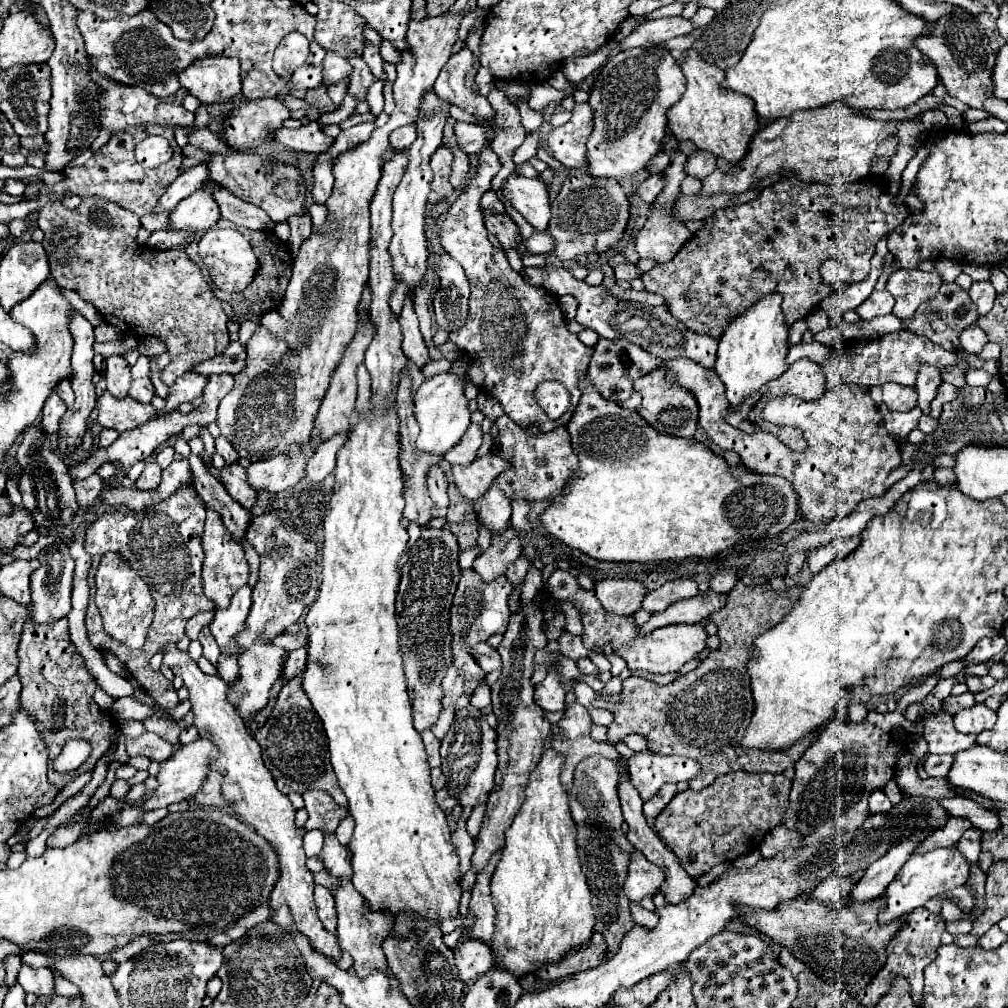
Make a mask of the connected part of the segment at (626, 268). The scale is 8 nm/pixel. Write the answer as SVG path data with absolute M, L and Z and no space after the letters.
M622 265L622 267L616 267L614 269L616 273L616 279L622 279L622 281L634 281L638 275L640 275L640 269L636 265Z

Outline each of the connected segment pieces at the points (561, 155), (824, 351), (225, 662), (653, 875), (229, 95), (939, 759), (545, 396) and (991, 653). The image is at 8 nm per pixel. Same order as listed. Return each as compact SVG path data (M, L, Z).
M576 103L570 123L556 127L548 137L548 151L566 167L582 167L586 161L586 141L592 133L592 107Z
M798 343L794 347L790 347L788 351L788 363L792 365L798 359L812 359L816 363L822 363L826 357L830 355L830 347L822 345L822 343Z
M226 653L220 655L218 675L220 675L226 683L236 681L236 677L238 677L238 663L236 663L236 659L238 659L238 655L226 655Z
M632 851L628 877L624 883L624 891L630 897L630 901L640 901L646 895L652 897L654 893L658 893L662 883L664 873L660 871L660 867L652 865L640 851Z
M206 57L194 61L178 77L182 87L206 105L232 101L240 95L240 61L236 57Z
M928 755L924 761L924 771L930 777L946 777L954 763L954 755Z
M556 381L540 383L540 387L536 389L536 399L538 399L538 405L546 411L546 415L550 419L560 417L568 409L568 401L570 401L564 385L560 385Z
M994 635L994 637L984 637L978 641L978 645L966 655L968 665L978 665L978 663L986 663L994 657L1000 655L1000 651L1006 647L1006 639L1002 635Z

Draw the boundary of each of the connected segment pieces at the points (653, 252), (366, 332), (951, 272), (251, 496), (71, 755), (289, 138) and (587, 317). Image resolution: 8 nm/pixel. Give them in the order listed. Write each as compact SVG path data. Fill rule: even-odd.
M654 207L652 215L646 219L636 237L636 253L640 257L650 257L656 263L670 261L690 237L692 233L686 229L686 225L672 219L672 211Z
M366 285L364 293L362 293L362 299L360 299L360 307L358 307L356 335L352 337L352 343L348 343L348 351L344 351L344 359L340 361L340 367L336 367L336 371L332 373L332 383L330 383L326 395L324 395L324 401L322 401L320 411L318 411L318 417L314 421L314 425L322 431L322 439L330 439L332 435L344 431L356 419L356 411L354 411L354 401L356 401L356 367L364 361L364 351L368 349L368 343L372 341L372 335L376 333L376 325L372 323L372 315L370 315L370 303L372 303L372 291Z
M944 259L944 261L936 261L936 269L942 273L942 277L944 277L944 283L952 283L958 275L960 275L960 271L962 271L962 267L960 267L960 263L956 263L954 259Z
M238 463L226 465L220 471L220 477L224 481L224 487L228 487L228 493L232 495L232 499L236 499L244 509L248 509L252 513L256 507L256 501L258 501L258 493L254 493L252 487L248 487L246 469L240 467Z
M72 739L64 745L62 753L54 759L54 767L58 773L66 773L66 769L76 769L76 763L84 763L90 755L90 743L88 741L80 741L80 739ZM60 763L68 763L68 765L60 765Z
M316 121L300 127L300 129L278 129L276 131L276 139L282 145L288 145L290 149L296 151L304 151L304 153L326 153L330 151L330 147L334 145L332 137L326 137L320 129L320 125L316 125Z
M546 263L542 267L546 273L542 287L550 294L561 297L563 294L574 295L578 299L578 313L576 321L582 327L594 329L600 337L606 339L628 339L634 345L640 345L652 355L658 355L666 361L670 359L692 359L694 363L700 363L702 367L714 369L716 363L716 349L718 349L718 339L712 339L710 335L700 335L694 331L688 331L684 323L676 321L674 315L666 307L652 307L652 305L640 305L634 301L624 301L614 297L606 287L590 287L584 281L578 281L572 277L572 273L566 267L556 267Z

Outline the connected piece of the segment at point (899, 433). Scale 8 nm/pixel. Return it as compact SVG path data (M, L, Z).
M914 407L914 409L904 411L904 413L892 413L890 411L884 415L884 425L896 441L904 441L908 437L908 433L918 425L920 417L922 417L920 407Z

